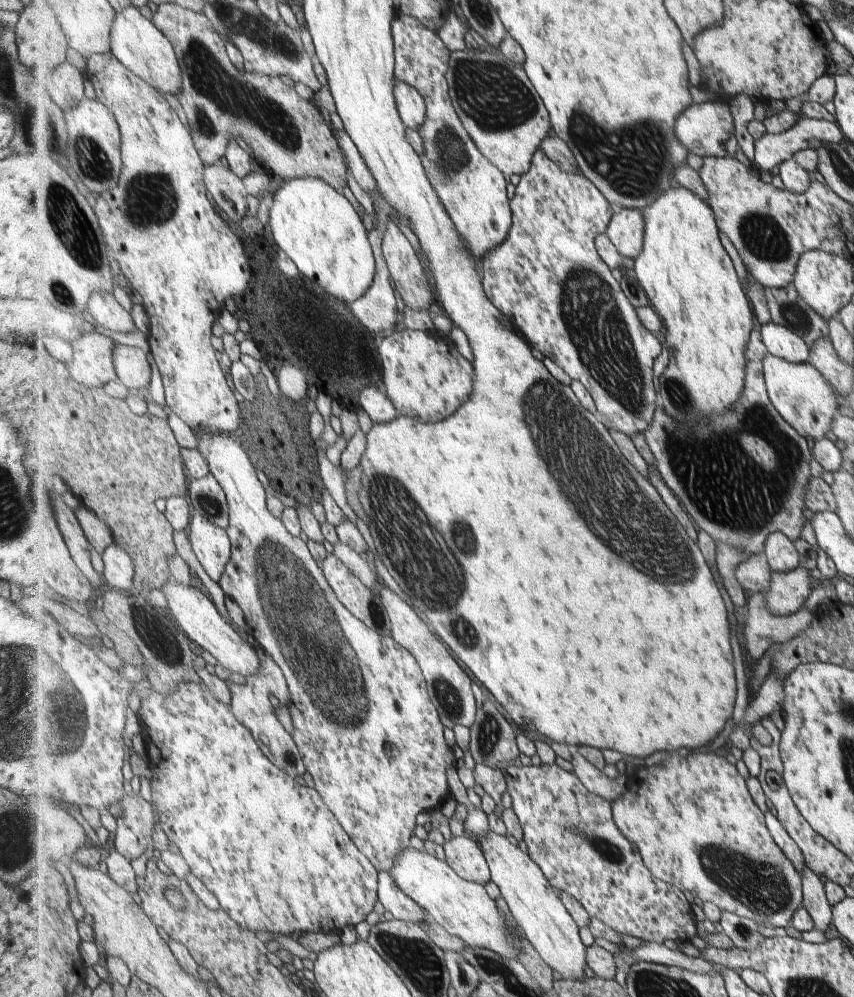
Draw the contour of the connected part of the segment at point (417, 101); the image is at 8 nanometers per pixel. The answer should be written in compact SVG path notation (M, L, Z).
M398 80L398 85L395 86L395 100L403 122L408 128L419 133L427 120L426 99L410 83Z

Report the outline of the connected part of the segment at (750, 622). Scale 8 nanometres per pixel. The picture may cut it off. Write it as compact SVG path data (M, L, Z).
M752 593L748 597L748 616L745 621L743 631L745 647L749 655L756 661L759 658L763 658L763 654L773 646L773 644L779 644L784 642L791 642L793 638L797 638L801 632L807 632L811 622L817 618L816 610L809 611L806 608L798 610L796 613L787 614L773 614L767 610L767 600L762 593Z

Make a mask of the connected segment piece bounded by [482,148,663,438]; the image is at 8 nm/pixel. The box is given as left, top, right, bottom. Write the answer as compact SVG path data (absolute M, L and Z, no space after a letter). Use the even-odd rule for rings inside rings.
M541 148L535 153L534 165L531 166L531 170L520 176L515 196L510 200L510 204L514 211L514 225L511 227L507 240L502 245L497 246L490 254L487 254L482 263L483 288L490 296L491 302L495 303L495 306L503 312L503 315L515 324L520 334L533 348L541 350L545 356L553 358L571 379L578 380L586 387L596 405L596 414L601 417L607 428L616 428L629 437L631 436L631 438L637 433L644 435L647 430L651 430L651 426L655 422L655 414L658 413L657 404L655 404L657 392L655 392L655 384L653 384L653 364L655 364L655 358L661 356L663 344L659 342L659 338L653 332L643 326L638 310L635 310L636 306L631 304L622 284L613 278L611 267L599 254L597 246L599 234L605 234L610 229L611 218L615 216L615 212L611 208L611 202L607 200L602 190L595 186L594 182L591 182L590 178L587 178L583 173L569 174L569 172L564 171Z

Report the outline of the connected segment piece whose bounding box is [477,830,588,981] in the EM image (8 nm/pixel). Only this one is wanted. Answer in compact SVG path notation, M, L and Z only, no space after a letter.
M489 830L489 834L477 840L486 855L490 866L492 880L500 889L500 894L513 912L514 918L526 934L528 940L545 959L548 966L558 972L563 979L583 980L587 974L587 946L579 936L578 922L567 910L559 890L552 884L547 875L539 868L538 863L529 853L523 852L518 845L511 844L506 836Z

